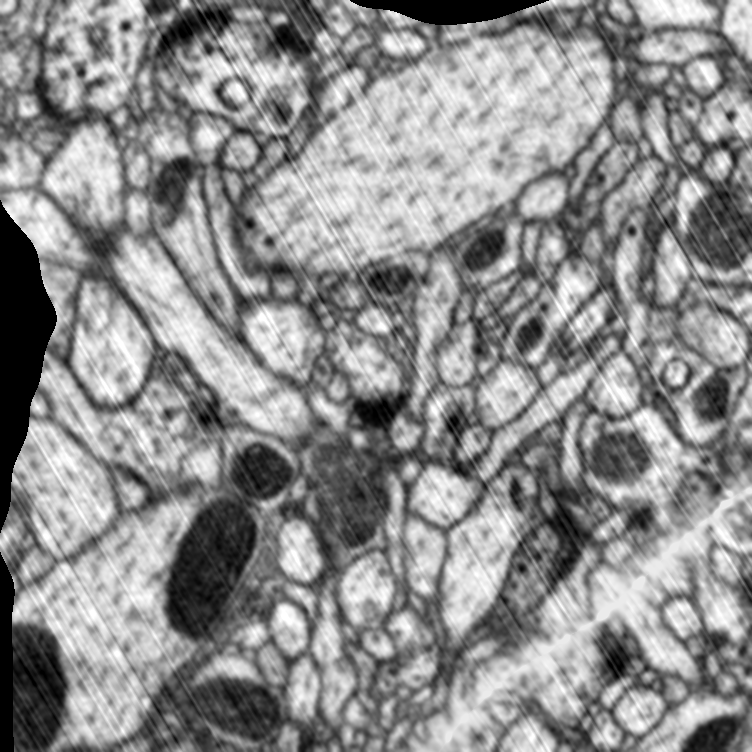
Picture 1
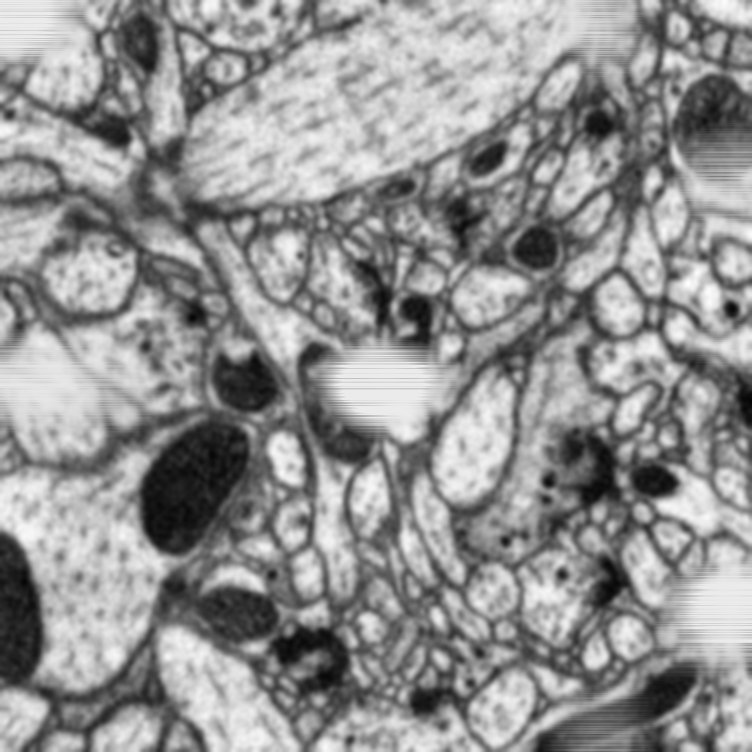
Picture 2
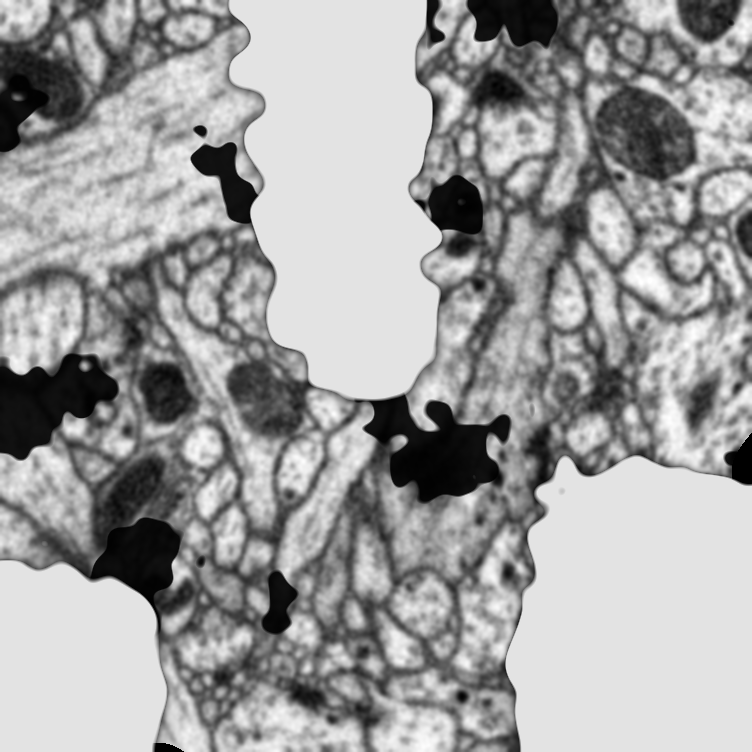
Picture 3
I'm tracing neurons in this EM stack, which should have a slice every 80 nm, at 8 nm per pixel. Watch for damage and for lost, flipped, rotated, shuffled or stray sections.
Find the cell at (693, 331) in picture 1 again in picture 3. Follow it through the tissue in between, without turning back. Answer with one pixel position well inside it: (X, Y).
(687, 260)

